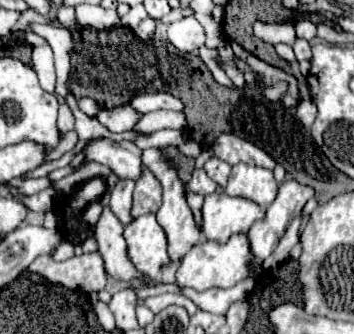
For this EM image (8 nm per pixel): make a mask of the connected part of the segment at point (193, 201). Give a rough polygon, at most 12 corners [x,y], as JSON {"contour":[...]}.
{"contour":[[187,191],[187,203],[201,223],[203,195]]}

